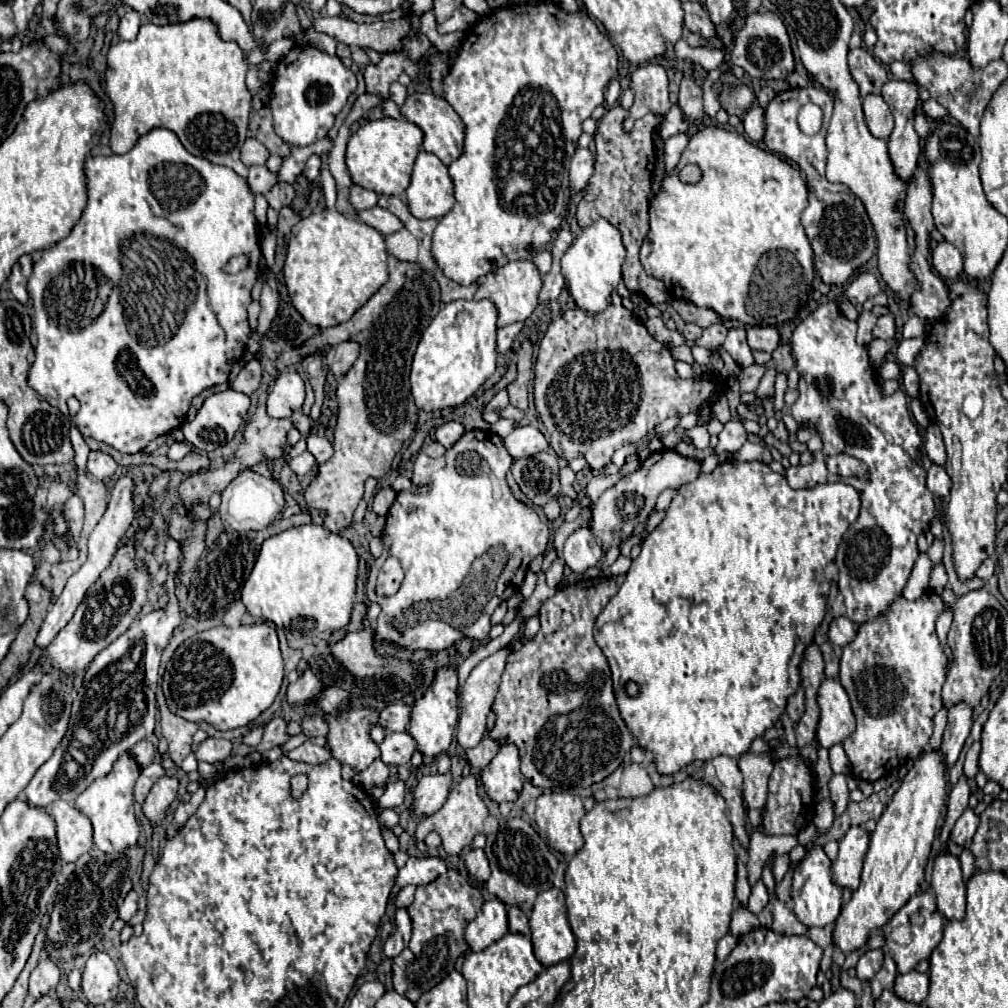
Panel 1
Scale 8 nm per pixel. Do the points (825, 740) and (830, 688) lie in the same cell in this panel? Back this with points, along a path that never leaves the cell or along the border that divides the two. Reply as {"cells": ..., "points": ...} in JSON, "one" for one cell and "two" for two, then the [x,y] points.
{"cells":"one","points":[[827,714]]}

